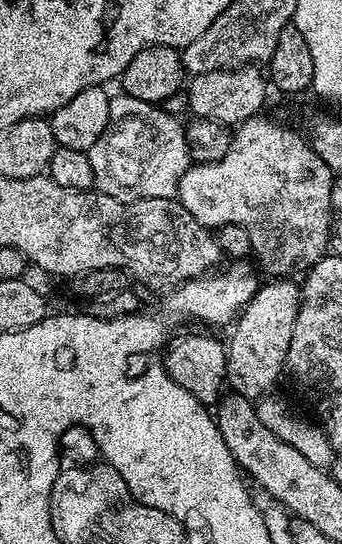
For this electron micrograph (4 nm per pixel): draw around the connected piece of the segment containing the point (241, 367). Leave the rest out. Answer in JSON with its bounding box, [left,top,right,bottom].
[226,281,300,401]

